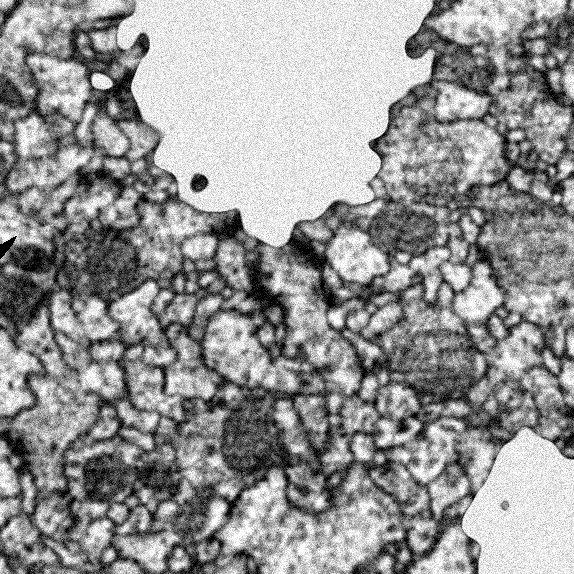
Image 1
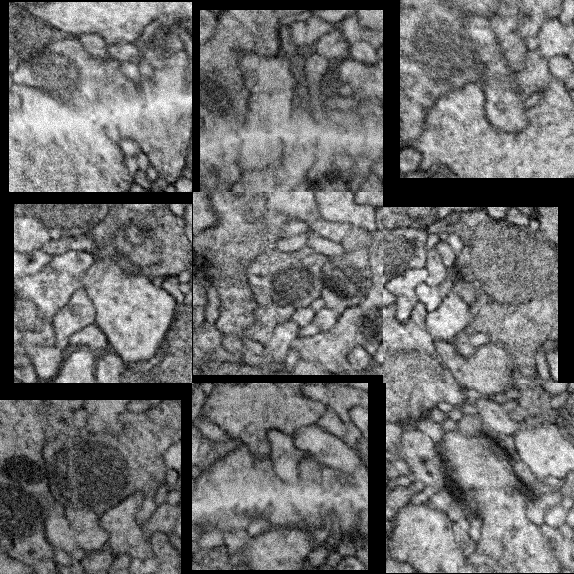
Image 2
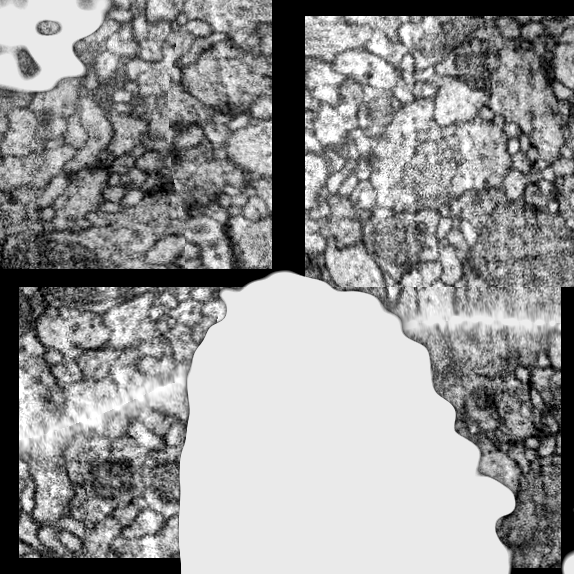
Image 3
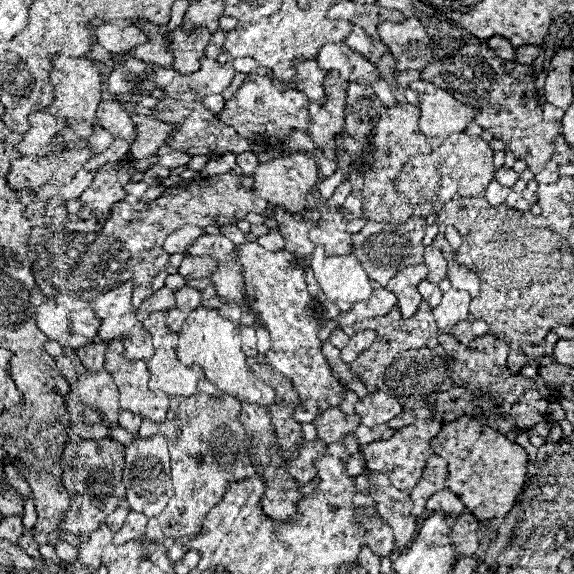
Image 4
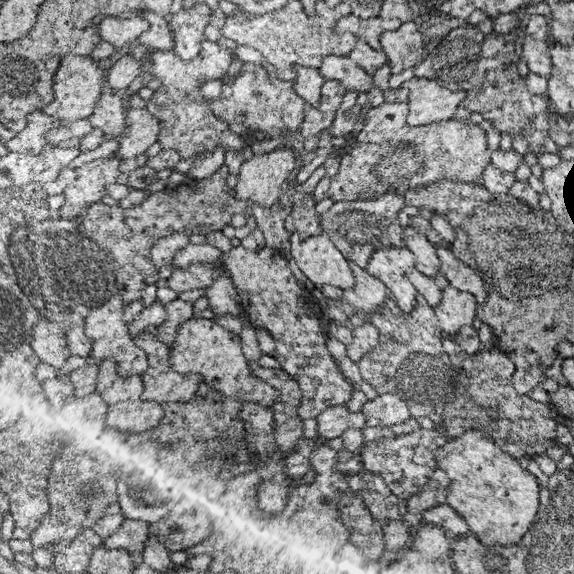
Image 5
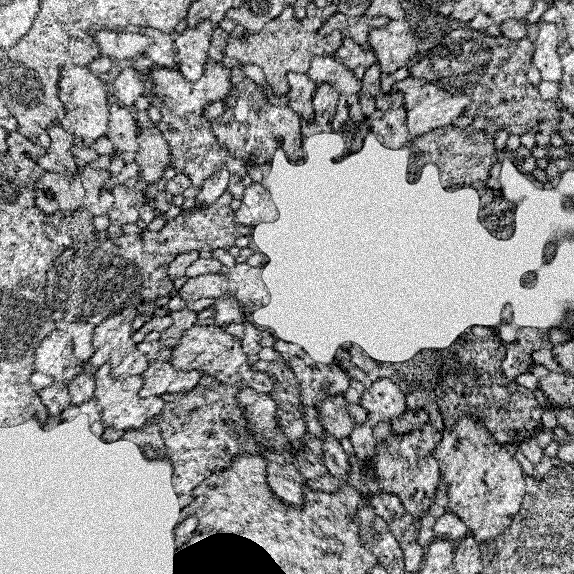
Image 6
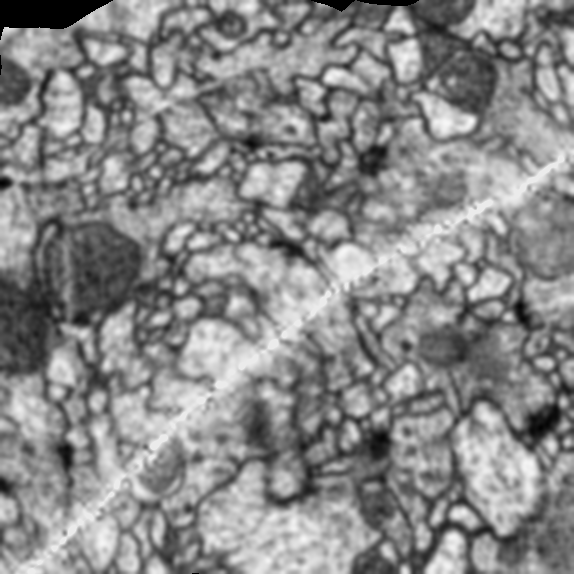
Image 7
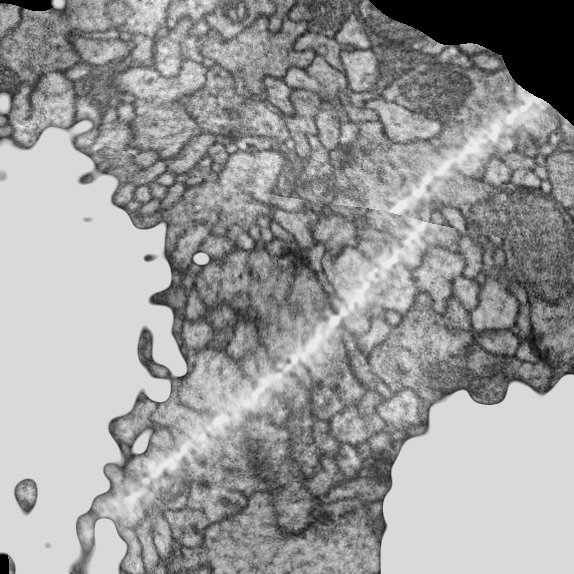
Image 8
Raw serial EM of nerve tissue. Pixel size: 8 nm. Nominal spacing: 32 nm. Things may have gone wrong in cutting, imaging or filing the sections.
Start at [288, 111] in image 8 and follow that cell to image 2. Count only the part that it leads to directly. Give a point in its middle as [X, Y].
[285, 457]

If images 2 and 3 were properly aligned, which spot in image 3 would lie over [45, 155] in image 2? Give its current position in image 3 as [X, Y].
[430, 149]

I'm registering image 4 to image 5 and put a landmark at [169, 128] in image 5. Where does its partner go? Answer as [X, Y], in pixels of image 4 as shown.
[174, 133]

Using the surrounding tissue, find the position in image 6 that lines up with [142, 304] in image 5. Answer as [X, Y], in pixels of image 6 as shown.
[154, 313]

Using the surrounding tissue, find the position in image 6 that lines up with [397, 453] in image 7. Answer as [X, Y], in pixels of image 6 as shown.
[384, 479]

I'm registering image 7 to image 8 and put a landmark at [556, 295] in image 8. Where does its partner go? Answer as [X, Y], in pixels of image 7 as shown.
[554, 273]

